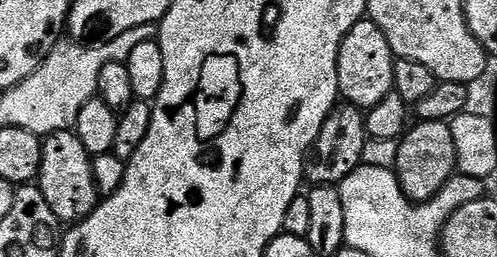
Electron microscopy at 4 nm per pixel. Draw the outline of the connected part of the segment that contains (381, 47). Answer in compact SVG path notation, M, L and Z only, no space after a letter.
M367 18L359 20L348 31L340 44L336 65L340 96L355 108L367 110L378 106L378 102L382 102L386 94L393 92L396 60L392 55L390 42L386 42L386 34L382 34L382 30L378 30L378 26L372 20Z

